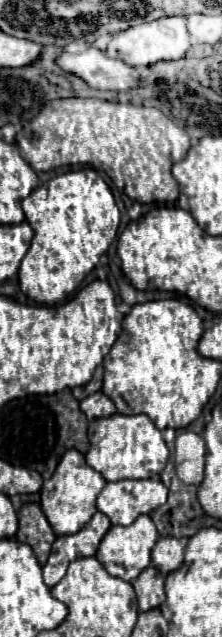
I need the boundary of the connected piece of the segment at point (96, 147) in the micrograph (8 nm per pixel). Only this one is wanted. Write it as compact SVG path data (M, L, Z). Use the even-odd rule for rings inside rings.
M64 98L48 102L40 114L16 136L22 158L36 172L58 166L88 164L104 170L120 192L140 204L170 206L180 188L172 176L172 164L184 160L190 136L158 108L116 104L98 98Z

